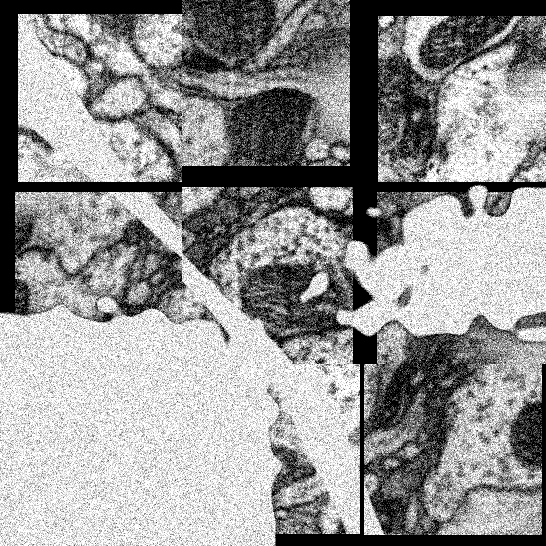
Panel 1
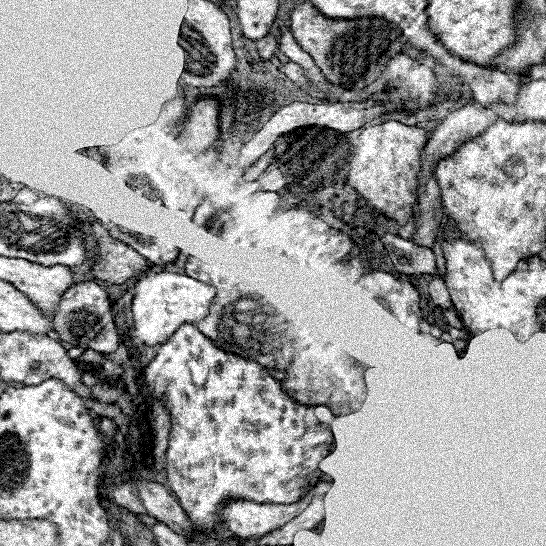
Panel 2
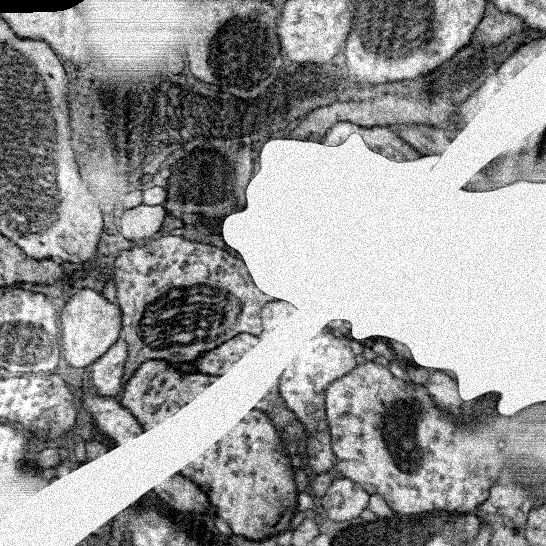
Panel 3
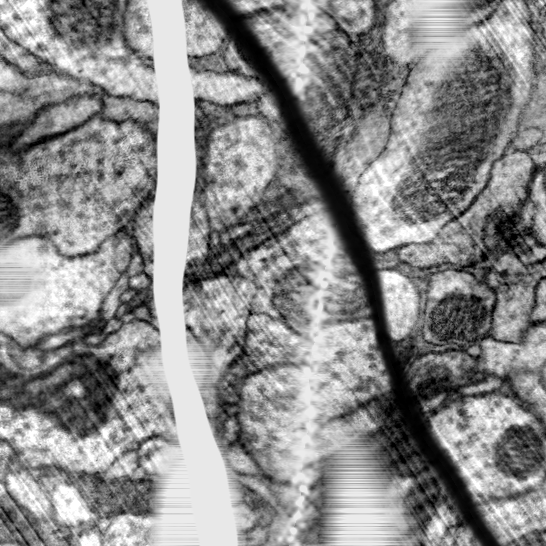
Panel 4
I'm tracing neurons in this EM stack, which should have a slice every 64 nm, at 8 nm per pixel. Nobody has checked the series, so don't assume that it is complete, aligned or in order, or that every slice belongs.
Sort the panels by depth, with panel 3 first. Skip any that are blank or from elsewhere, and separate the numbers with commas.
3, 4, 1, 2

